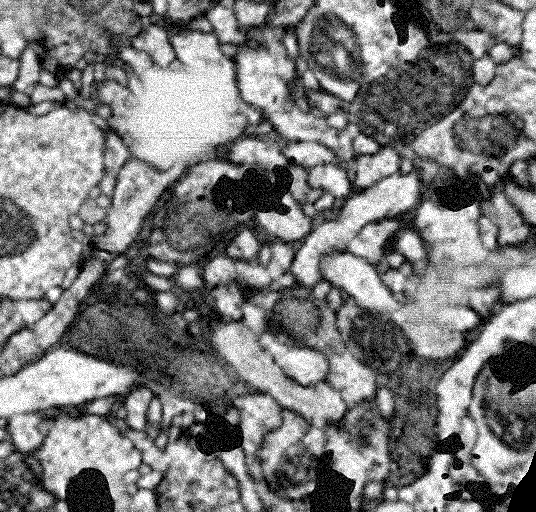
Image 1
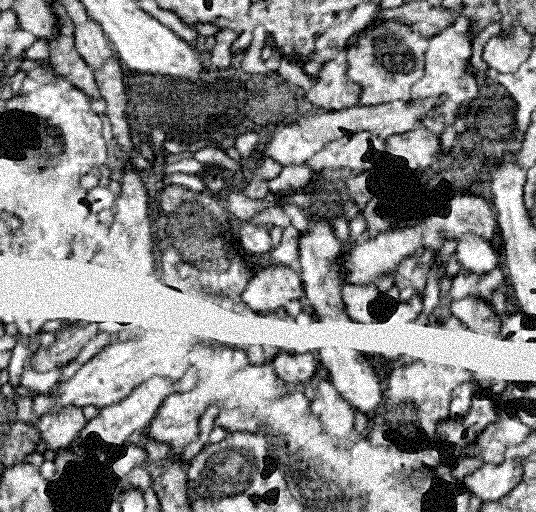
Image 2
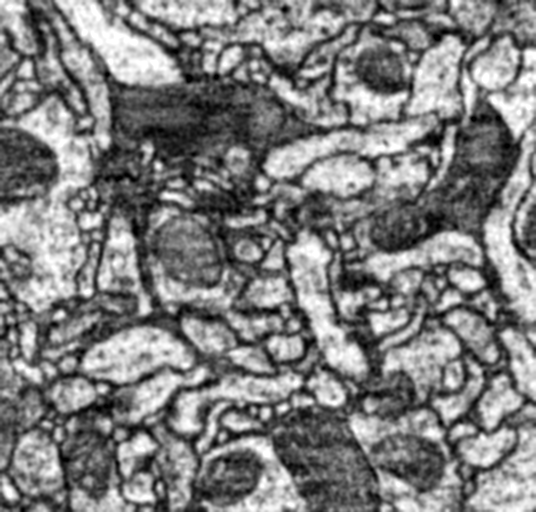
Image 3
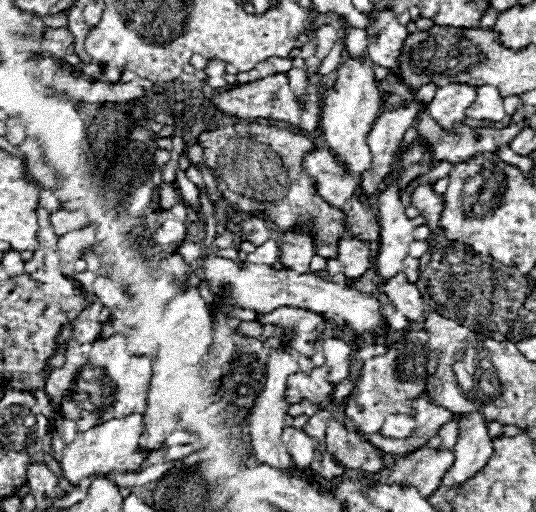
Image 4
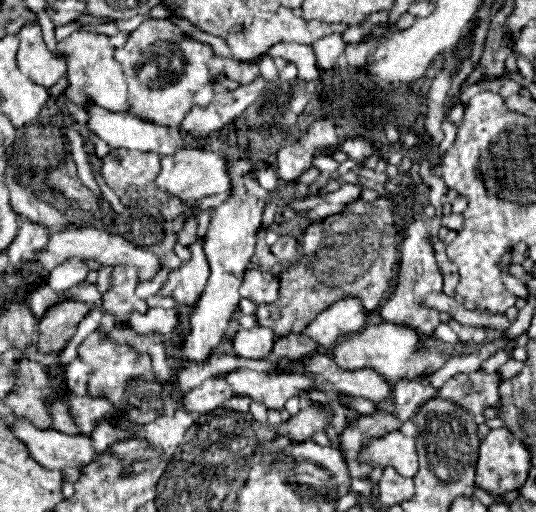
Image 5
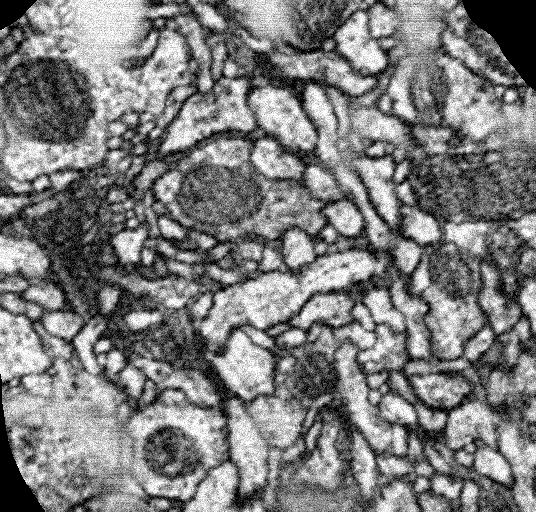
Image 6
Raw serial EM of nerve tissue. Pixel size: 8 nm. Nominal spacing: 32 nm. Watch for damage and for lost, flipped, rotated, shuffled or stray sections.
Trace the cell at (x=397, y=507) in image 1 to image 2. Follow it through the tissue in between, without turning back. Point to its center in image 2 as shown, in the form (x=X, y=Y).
(x=504, y=53)

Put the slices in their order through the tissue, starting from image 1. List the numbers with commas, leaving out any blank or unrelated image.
1, 2, 3, 4, 5, 6

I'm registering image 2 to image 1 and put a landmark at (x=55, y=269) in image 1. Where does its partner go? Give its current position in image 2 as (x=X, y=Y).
(x=91, y=131)

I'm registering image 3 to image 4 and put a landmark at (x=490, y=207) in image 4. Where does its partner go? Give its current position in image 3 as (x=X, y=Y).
(x=243, y=485)

